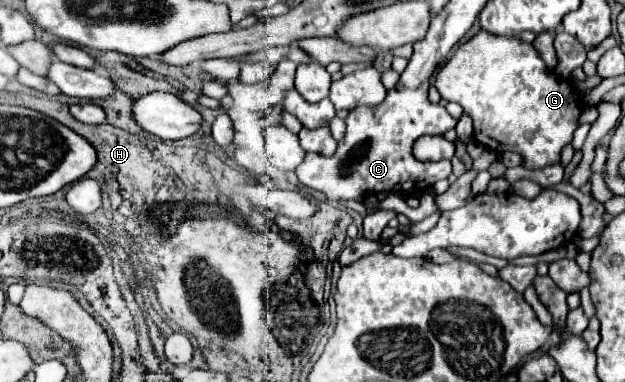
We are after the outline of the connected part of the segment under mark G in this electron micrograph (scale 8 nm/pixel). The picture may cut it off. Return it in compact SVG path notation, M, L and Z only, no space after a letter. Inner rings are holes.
M479 31L467 43L463 43L455 55L437 71L435 87L445 101L459 103L473 119L477 143L499 155L505 151L519 153L523 167L531 171L559 163L563 147L573 141L573 133L579 127L579 117L583 111L583 103L575 85L557 77L531 43L523 43L519 37L497 37L485 31Z

